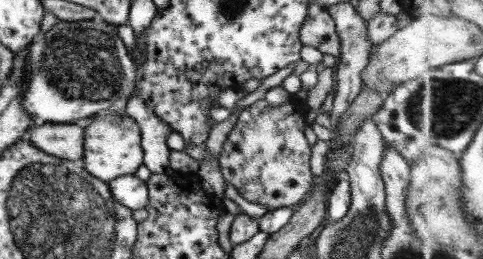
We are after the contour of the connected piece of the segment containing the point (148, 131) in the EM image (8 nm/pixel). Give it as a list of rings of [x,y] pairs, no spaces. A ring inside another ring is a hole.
[[[136,92],[127,98],[123,113],[130,116],[140,130],[139,143],[143,151],[143,166],[146,166],[151,174],[165,174],[169,171],[167,158],[171,151],[165,145],[165,139],[173,130],[166,122],[159,120],[154,112],[145,108],[144,102]]]

